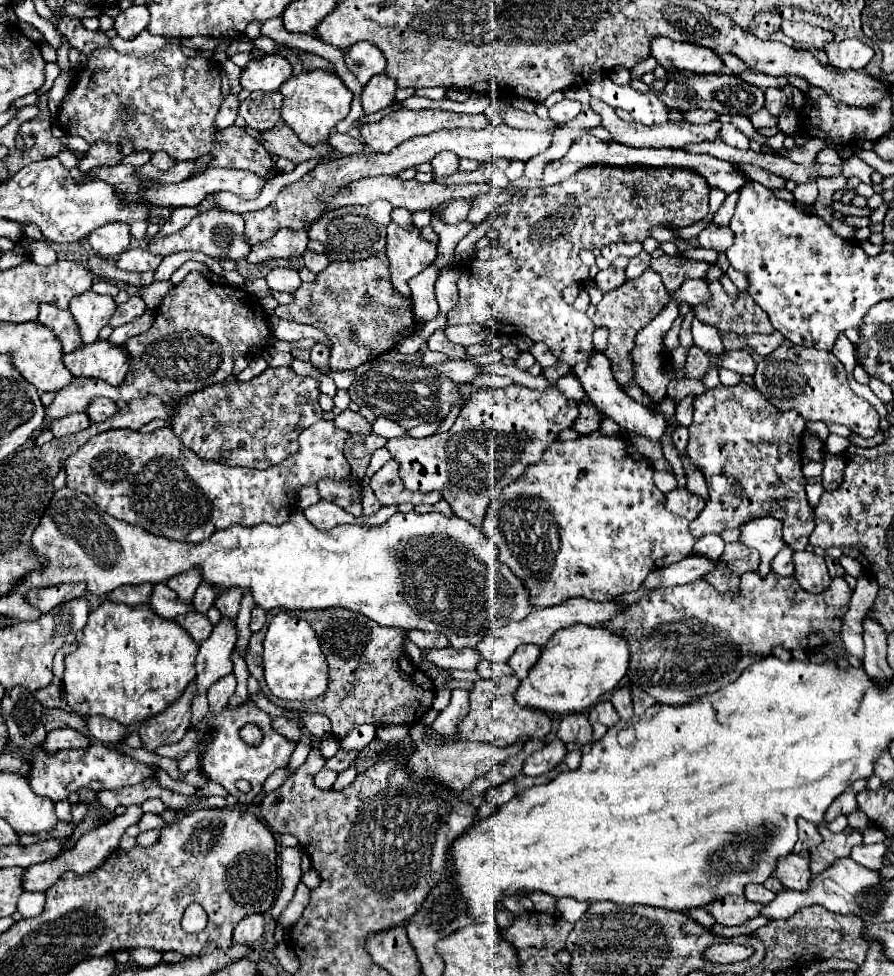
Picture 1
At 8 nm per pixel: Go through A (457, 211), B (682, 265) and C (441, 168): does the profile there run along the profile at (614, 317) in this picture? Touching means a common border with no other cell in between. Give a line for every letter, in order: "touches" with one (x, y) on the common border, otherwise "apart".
A: apart
B: touches (660, 280)
C: apart

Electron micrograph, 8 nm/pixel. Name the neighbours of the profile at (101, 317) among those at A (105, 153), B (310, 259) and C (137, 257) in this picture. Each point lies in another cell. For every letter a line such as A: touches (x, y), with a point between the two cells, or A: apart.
A: apart
B: apart
C: apart

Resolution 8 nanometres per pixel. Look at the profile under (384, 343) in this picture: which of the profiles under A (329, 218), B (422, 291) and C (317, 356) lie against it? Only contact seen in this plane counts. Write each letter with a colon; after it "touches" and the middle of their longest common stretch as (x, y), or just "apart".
A: touches (358, 259)
B: touches (413, 311)
C: touches (328, 360)

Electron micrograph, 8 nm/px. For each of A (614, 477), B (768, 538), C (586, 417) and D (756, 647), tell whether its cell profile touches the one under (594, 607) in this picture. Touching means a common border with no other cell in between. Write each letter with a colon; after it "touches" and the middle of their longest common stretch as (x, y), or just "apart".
A: touches (570, 598)
B: apart
C: apart
D: touches (612, 616)

